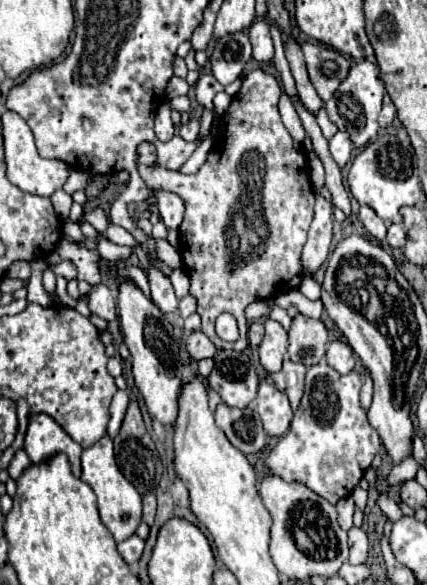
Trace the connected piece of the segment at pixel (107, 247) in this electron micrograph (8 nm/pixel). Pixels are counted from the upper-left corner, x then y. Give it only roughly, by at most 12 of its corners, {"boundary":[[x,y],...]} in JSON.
{"boundary":[[99,240],[97,252],[107,260],[129,258],[129,246]]}

